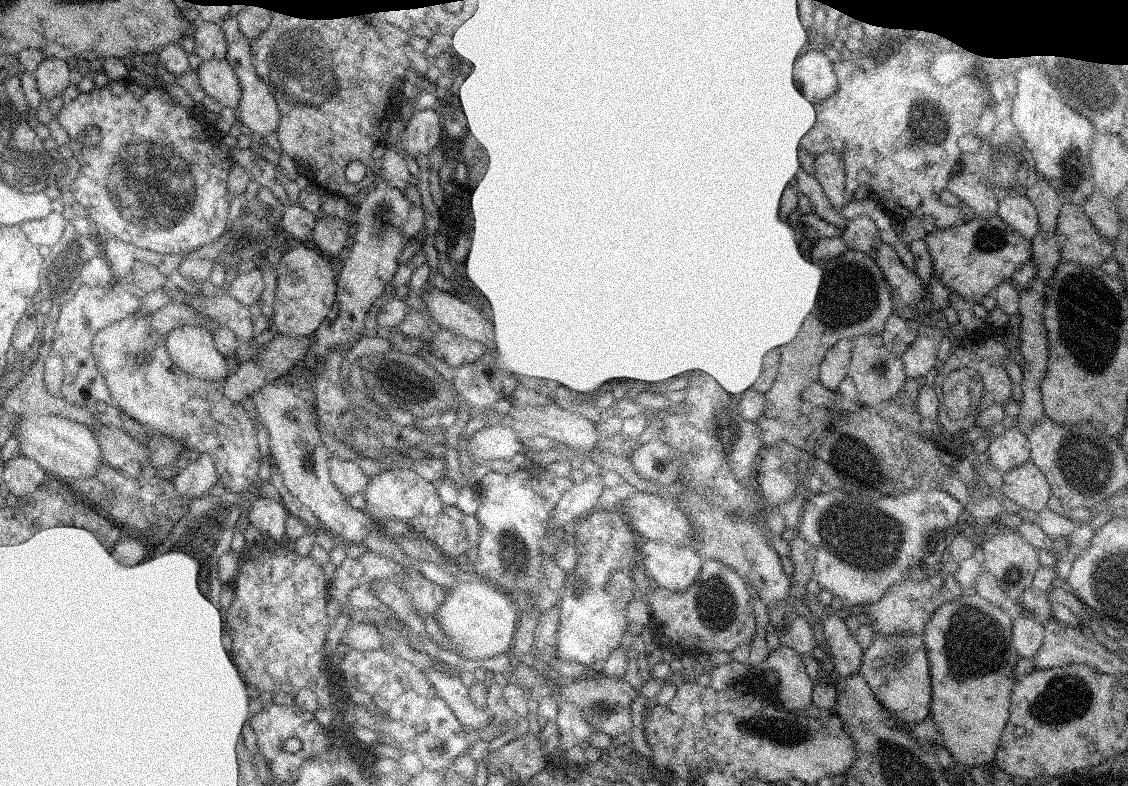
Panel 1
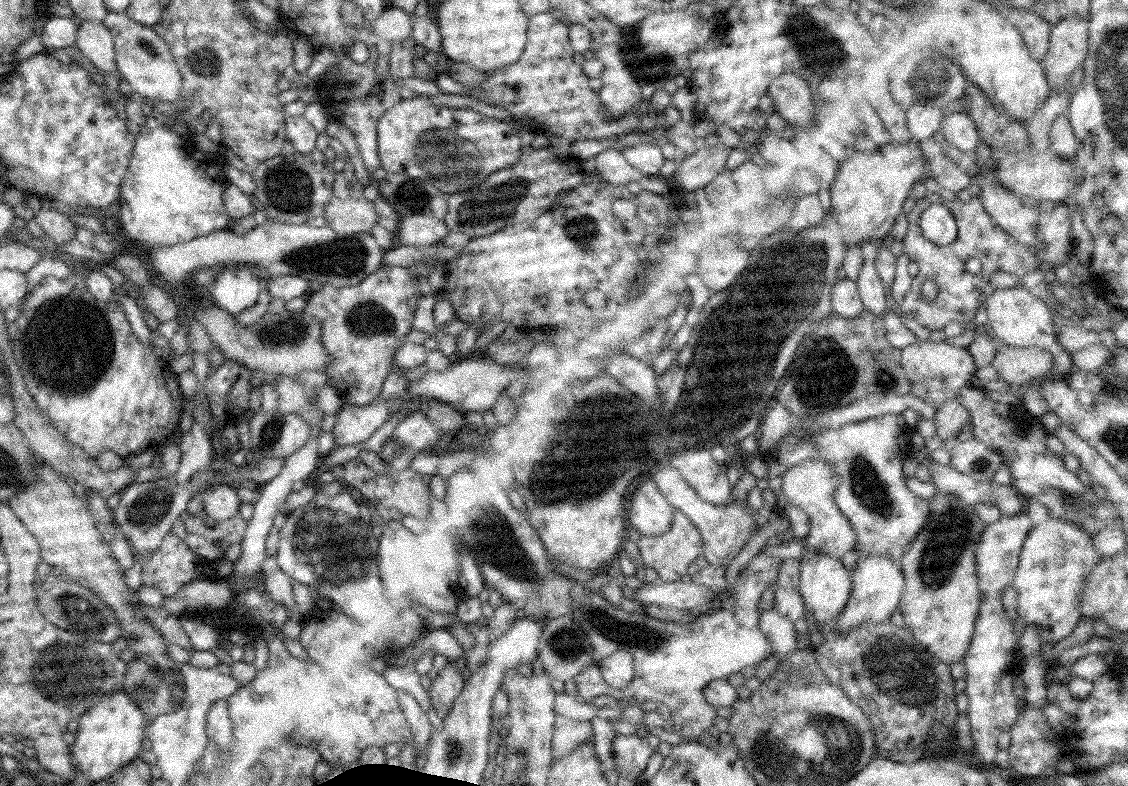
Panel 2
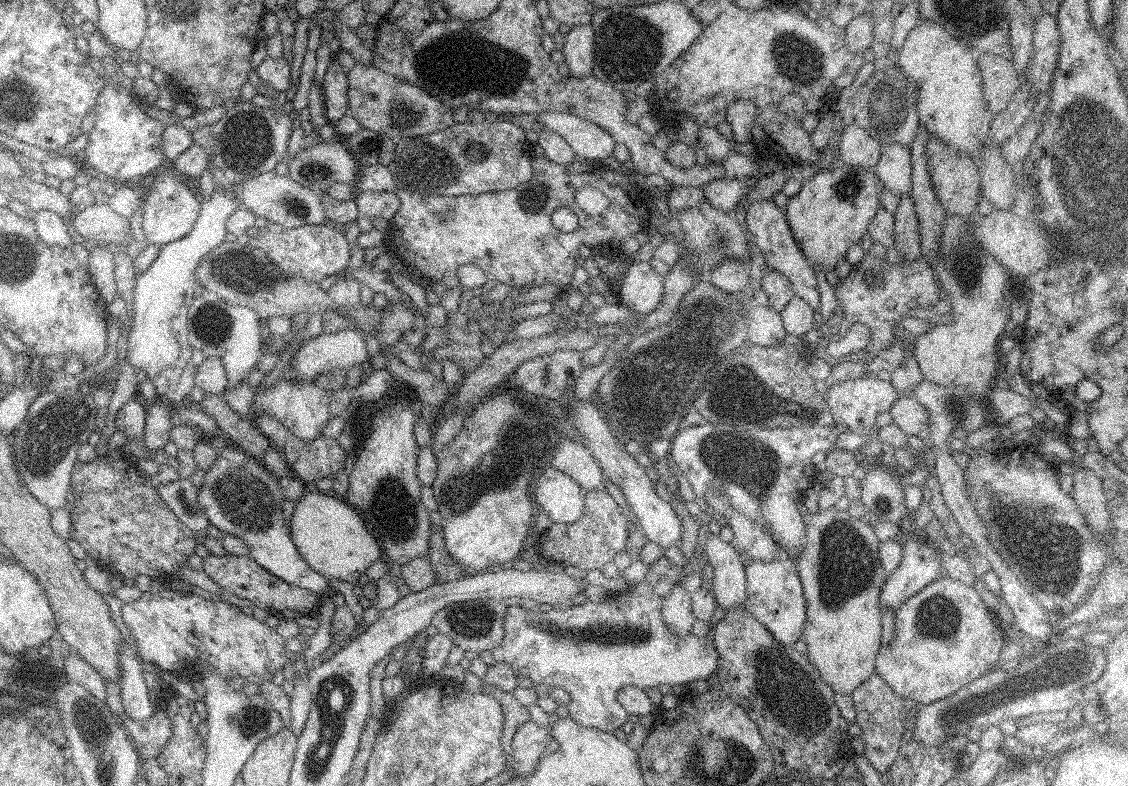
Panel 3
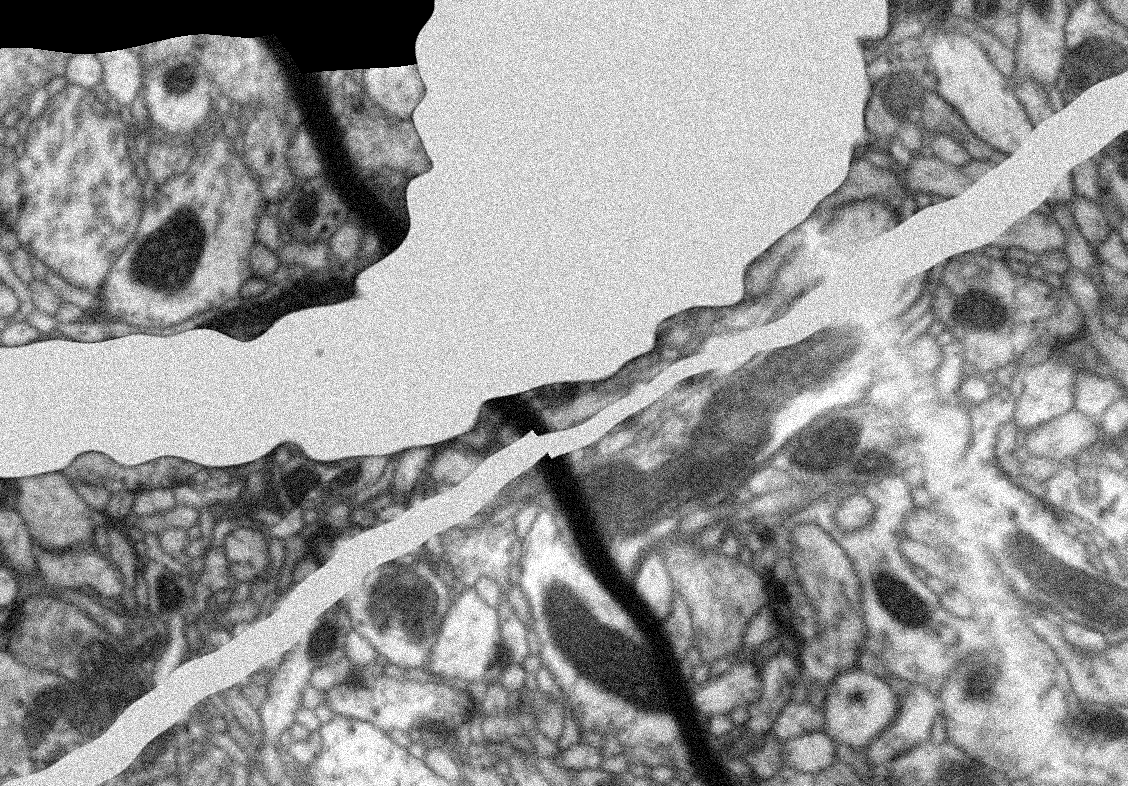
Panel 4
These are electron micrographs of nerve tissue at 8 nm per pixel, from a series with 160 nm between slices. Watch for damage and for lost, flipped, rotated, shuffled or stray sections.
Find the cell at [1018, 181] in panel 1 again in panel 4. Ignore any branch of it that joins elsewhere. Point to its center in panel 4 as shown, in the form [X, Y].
[901, 97]

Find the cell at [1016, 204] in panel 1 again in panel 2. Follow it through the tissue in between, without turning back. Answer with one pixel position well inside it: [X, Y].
[956, 128]

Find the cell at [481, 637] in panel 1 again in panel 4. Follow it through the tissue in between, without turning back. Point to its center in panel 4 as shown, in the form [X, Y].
[469, 643]

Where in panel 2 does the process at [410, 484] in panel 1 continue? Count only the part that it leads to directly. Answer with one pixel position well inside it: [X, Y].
[417, 431]

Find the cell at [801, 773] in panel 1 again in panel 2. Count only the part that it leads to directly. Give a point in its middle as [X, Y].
[674, 664]

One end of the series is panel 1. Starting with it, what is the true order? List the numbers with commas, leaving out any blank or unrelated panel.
1, 3, 2, 4

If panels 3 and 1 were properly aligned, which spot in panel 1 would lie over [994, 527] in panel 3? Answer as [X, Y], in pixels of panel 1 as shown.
[1122, 603]

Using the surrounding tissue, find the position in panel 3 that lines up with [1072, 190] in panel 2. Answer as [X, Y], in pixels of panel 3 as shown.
[1008, 261]

